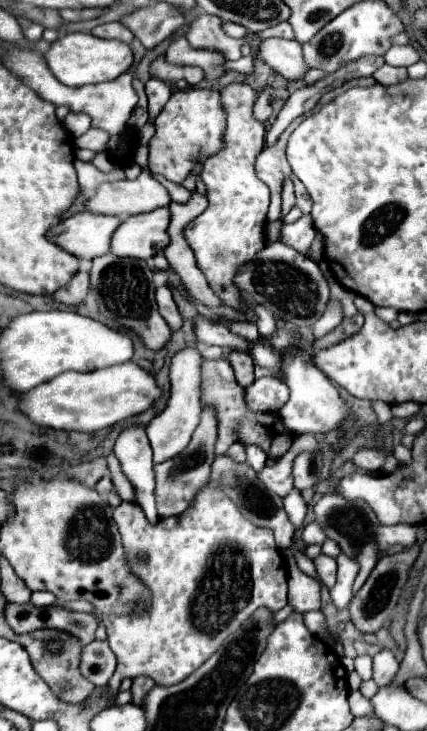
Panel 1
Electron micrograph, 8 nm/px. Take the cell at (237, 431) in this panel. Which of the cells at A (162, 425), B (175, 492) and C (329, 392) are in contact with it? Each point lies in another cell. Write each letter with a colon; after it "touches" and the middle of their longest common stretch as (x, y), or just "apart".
A: touches (200, 384)
B: touches (216, 426)
C: touches (284, 424)

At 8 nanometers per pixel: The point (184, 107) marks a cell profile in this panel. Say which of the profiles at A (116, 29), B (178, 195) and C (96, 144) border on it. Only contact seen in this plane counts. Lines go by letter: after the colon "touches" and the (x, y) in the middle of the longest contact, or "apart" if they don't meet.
A: apart
B: touches (165, 178)
C: apart

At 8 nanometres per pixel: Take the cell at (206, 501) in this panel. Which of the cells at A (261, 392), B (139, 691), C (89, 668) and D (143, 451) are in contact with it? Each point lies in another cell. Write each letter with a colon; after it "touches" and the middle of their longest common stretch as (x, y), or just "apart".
A: apart
B: touches (146, 675)
C: touches (114, 658)
D: touches (145, 514)

